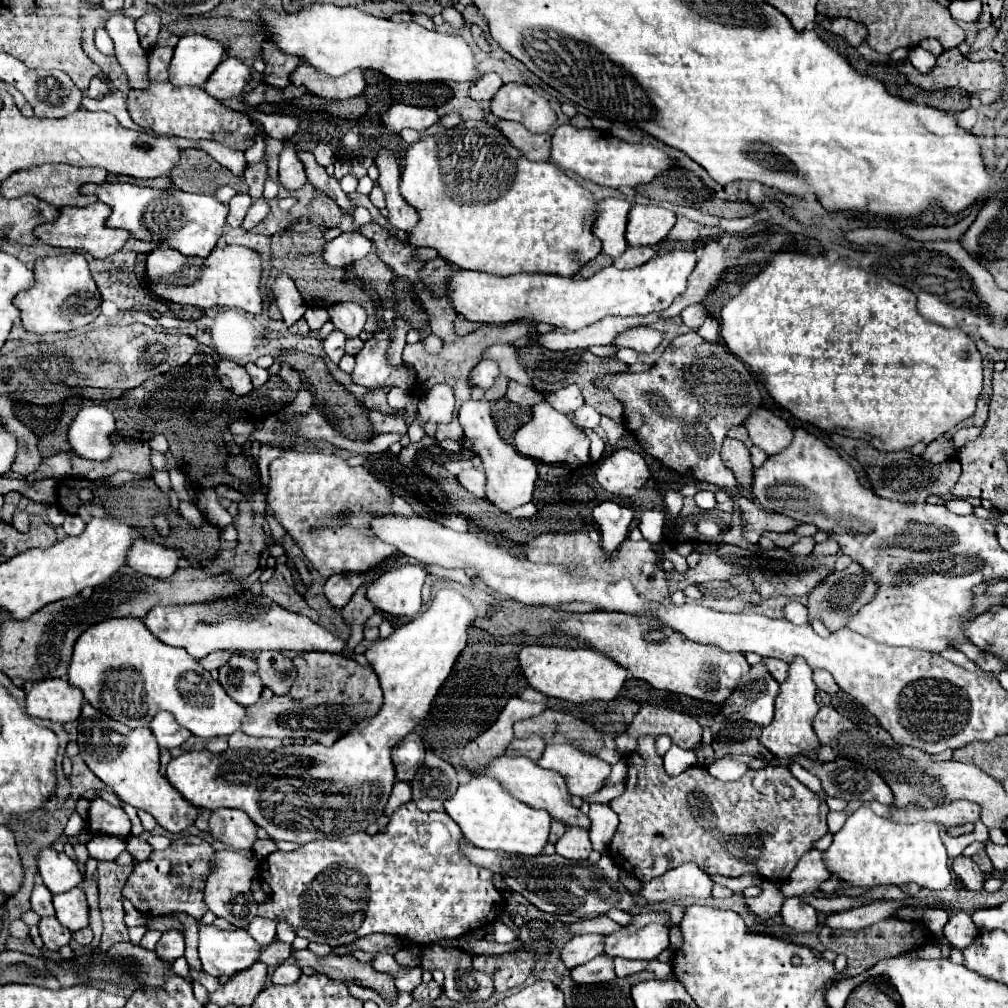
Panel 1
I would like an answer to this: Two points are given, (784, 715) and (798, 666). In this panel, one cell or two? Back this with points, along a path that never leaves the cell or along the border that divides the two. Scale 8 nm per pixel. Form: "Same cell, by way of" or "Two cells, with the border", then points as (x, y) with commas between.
Same cell, by way of (802, 692)

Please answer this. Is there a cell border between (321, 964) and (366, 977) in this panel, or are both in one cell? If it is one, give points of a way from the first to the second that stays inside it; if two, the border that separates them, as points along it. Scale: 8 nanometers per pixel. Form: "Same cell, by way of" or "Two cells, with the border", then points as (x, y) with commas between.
Same cell, by way of (351, 965)

